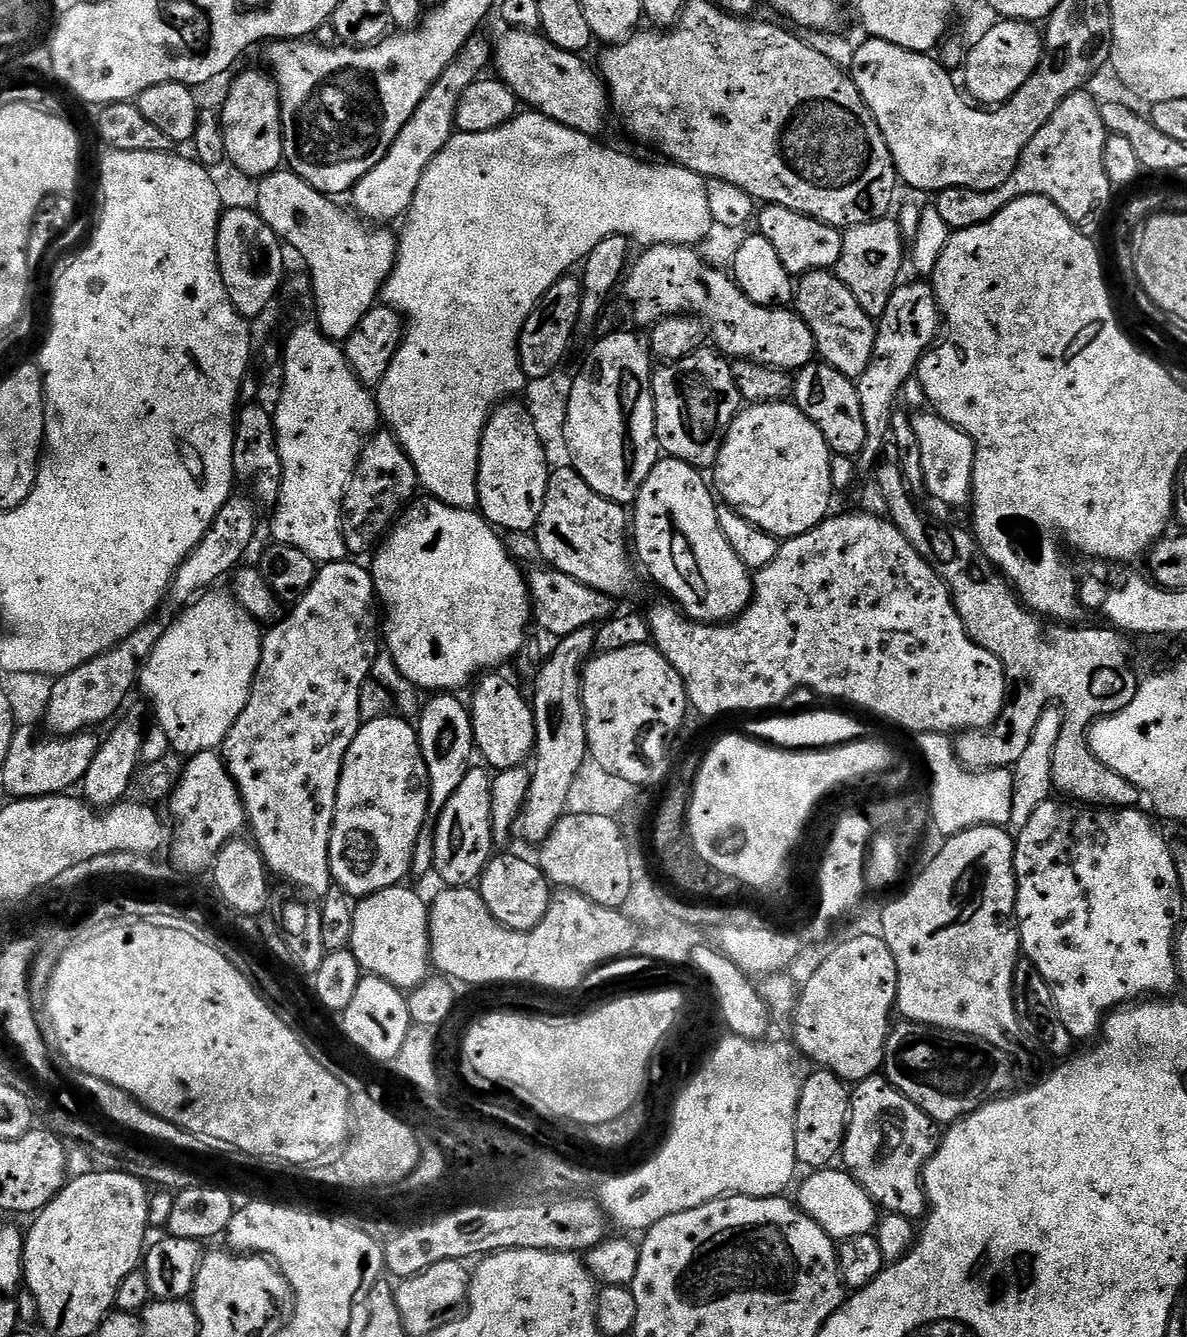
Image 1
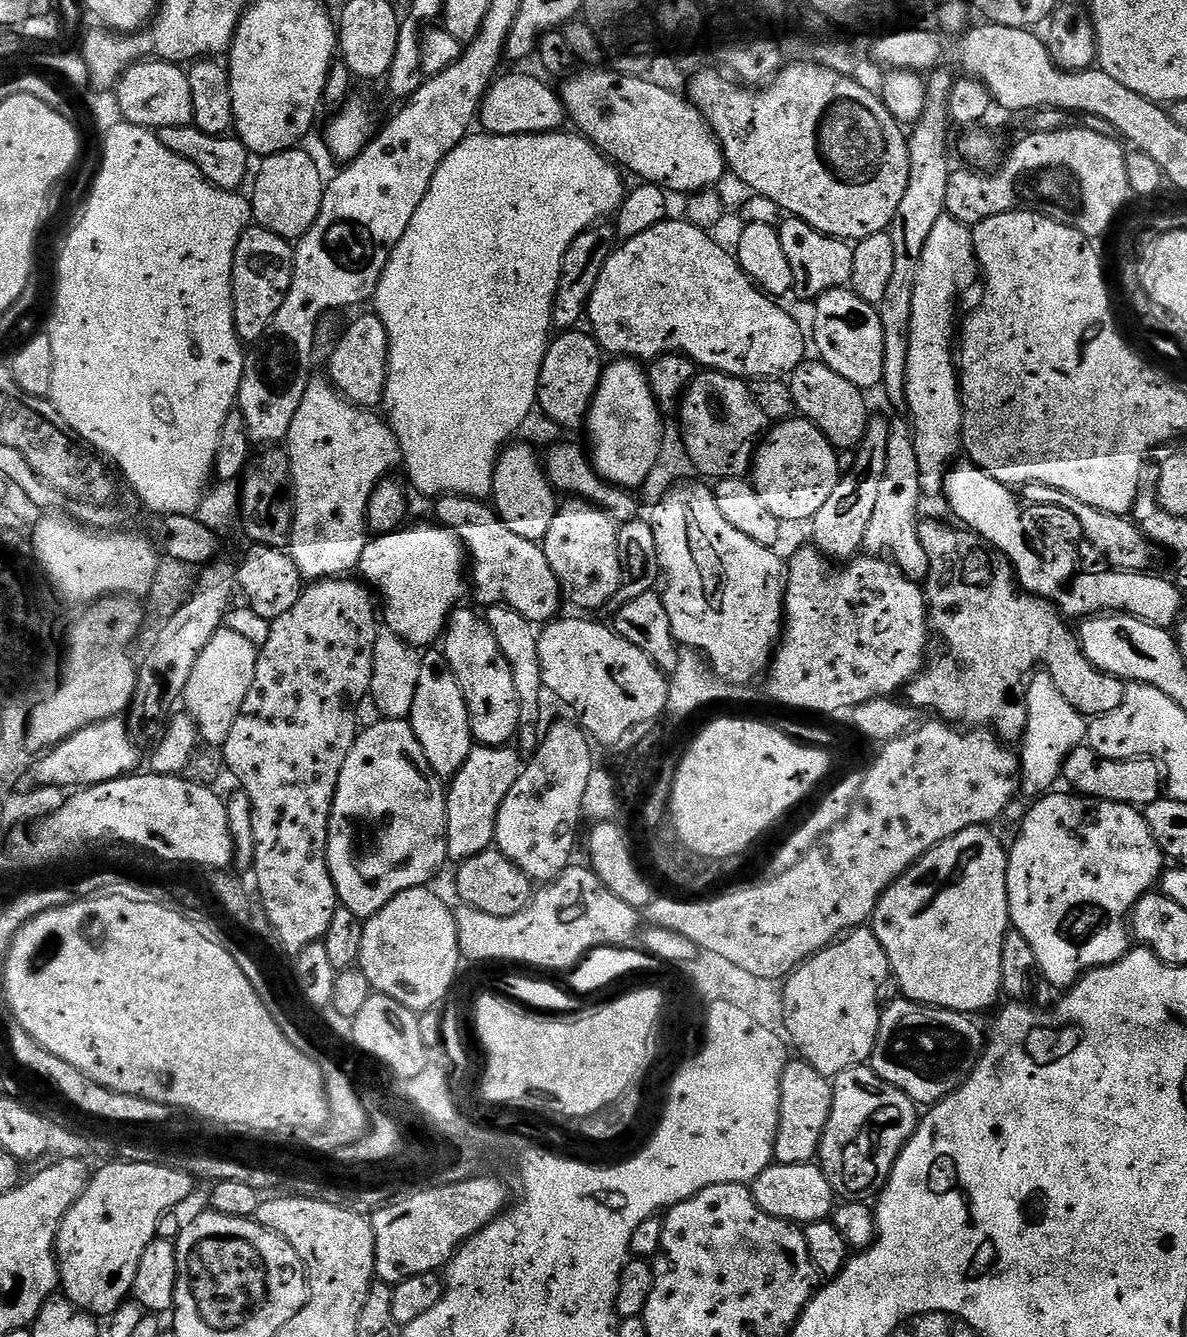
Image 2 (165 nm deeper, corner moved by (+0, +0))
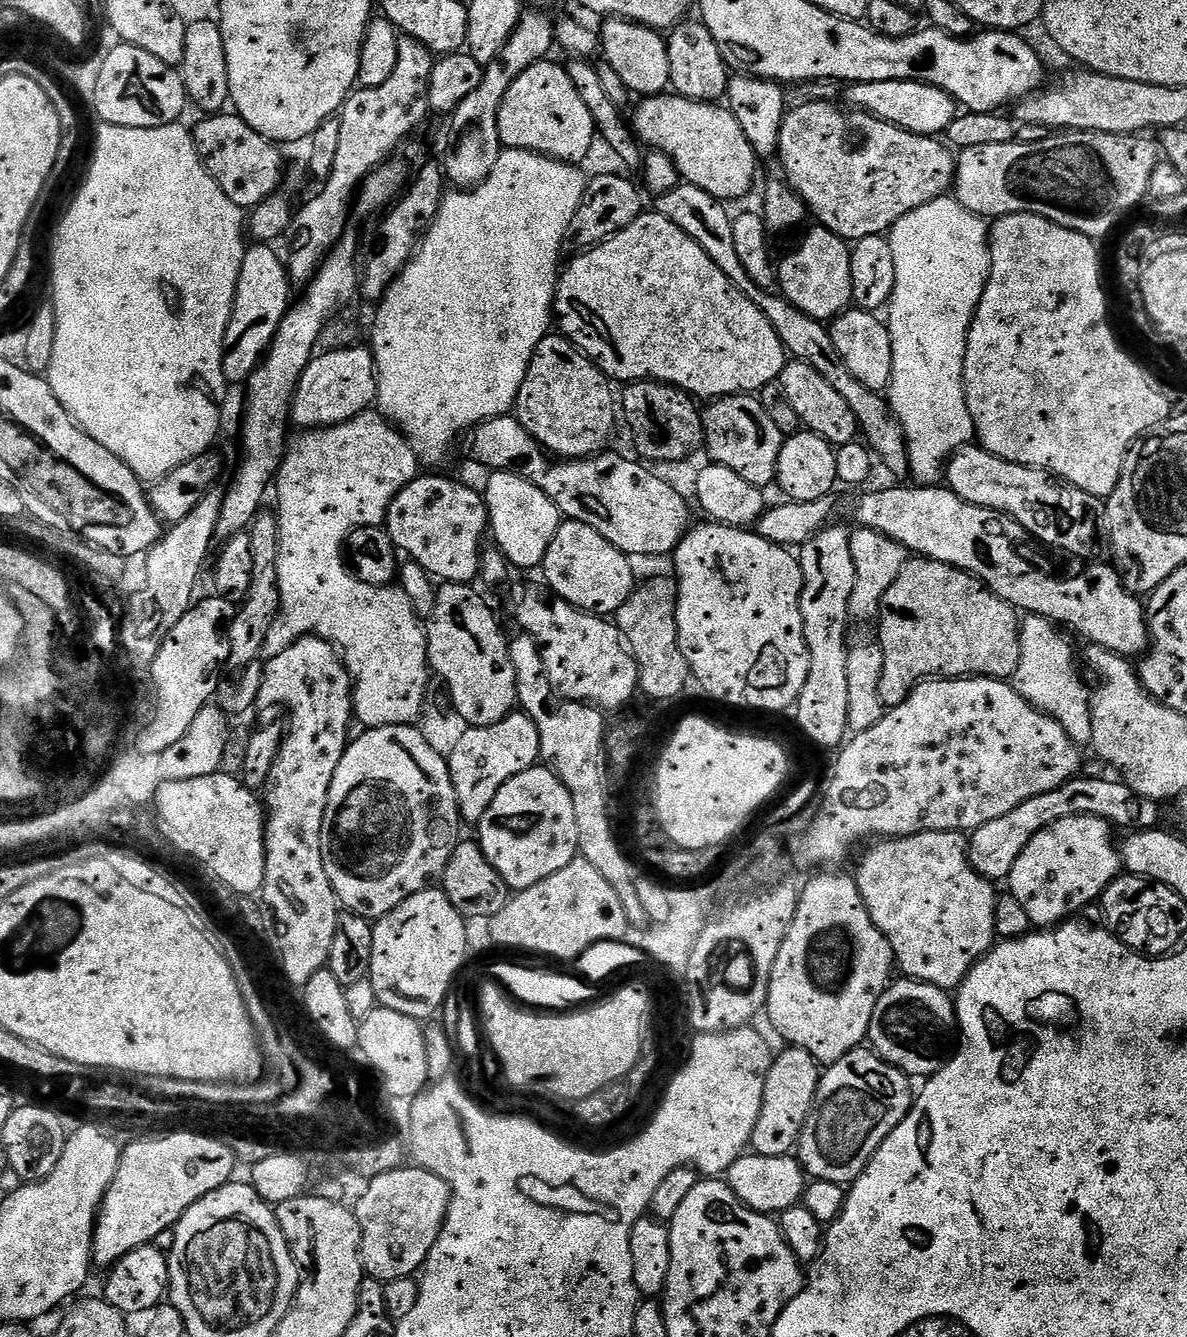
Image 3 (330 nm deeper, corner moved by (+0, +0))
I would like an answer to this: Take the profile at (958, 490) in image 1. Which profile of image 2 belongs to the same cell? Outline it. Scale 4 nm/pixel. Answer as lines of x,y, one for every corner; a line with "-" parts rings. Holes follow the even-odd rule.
962,460
951,465
945,472
942,496
943,499
946,498
946,502
955,518
968,527
965,529
968,529
973,535
982,537
988,544
1007,557
1012,564
1017,584
1020,585
1022,590
1025,590
1028,584
1032,584
1032,580
1040,580
1040,568
1044,568
1044,564
1040,564
1040,560
1036,560
1036,556
1056,556
1056,544
1051,538
1044,538
1041,544
1029,544
1026,538
1024,516
1020,506
1021,501
1018,496
1016,498
1013,492
1015,491
1009,485
999,483
992,475
986,474
972,461

